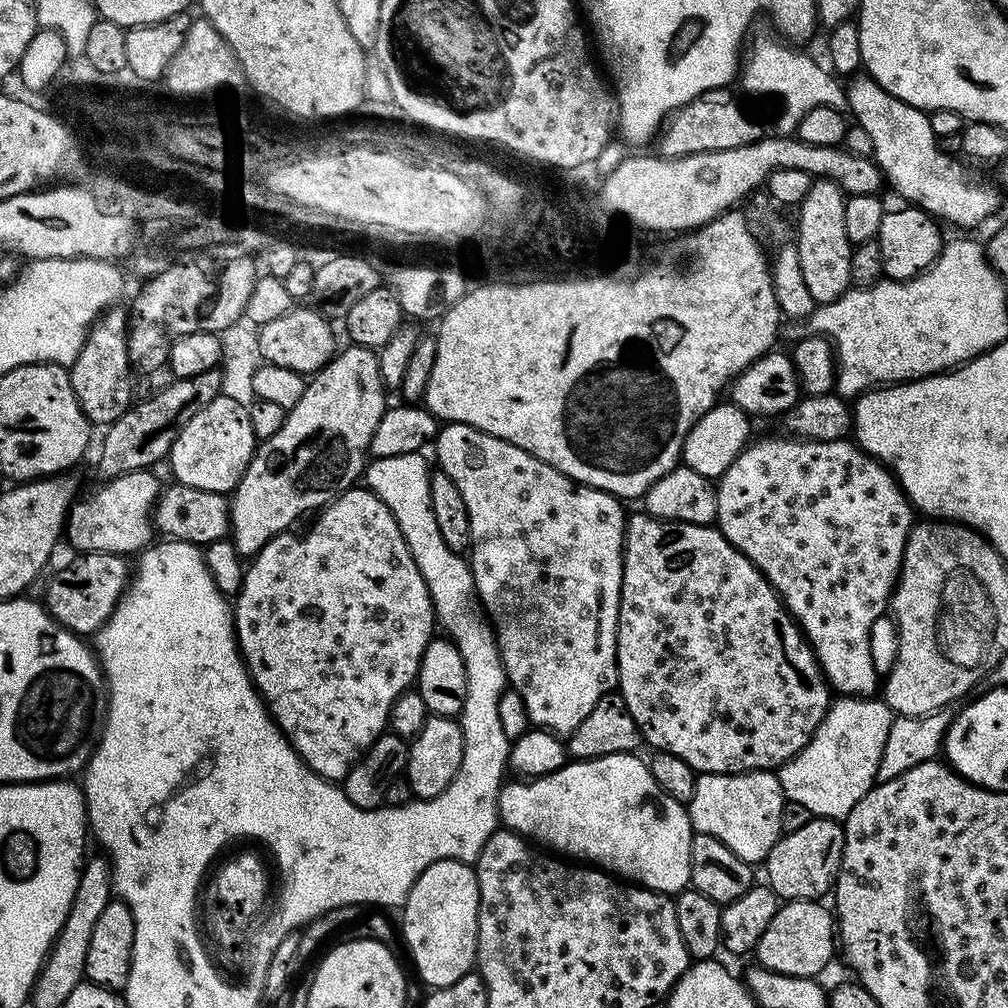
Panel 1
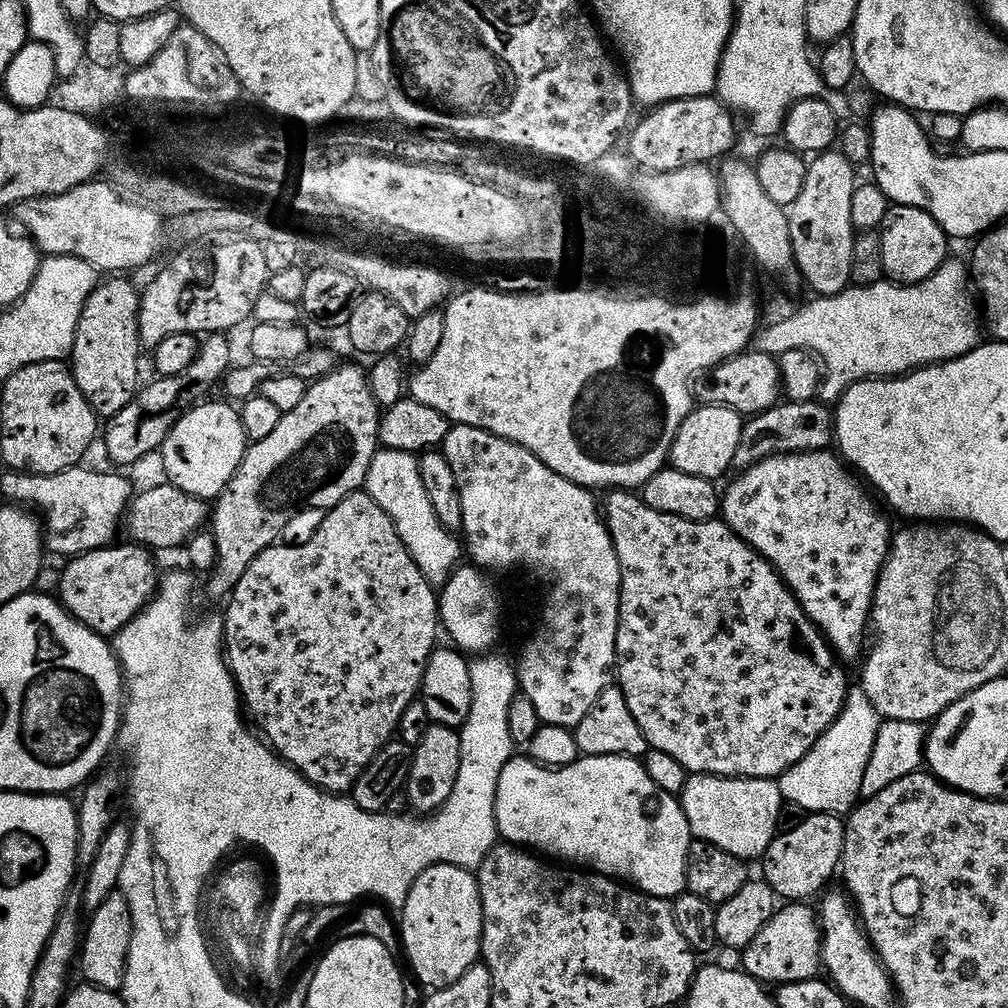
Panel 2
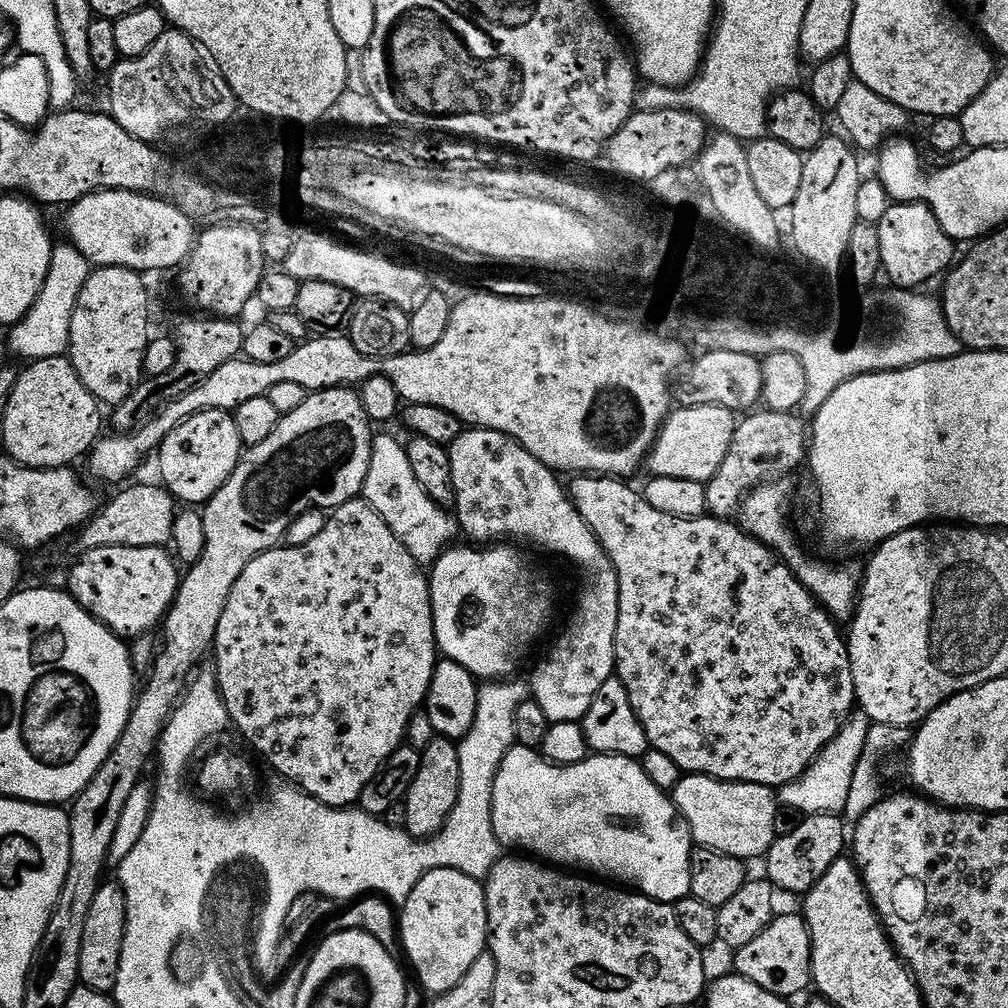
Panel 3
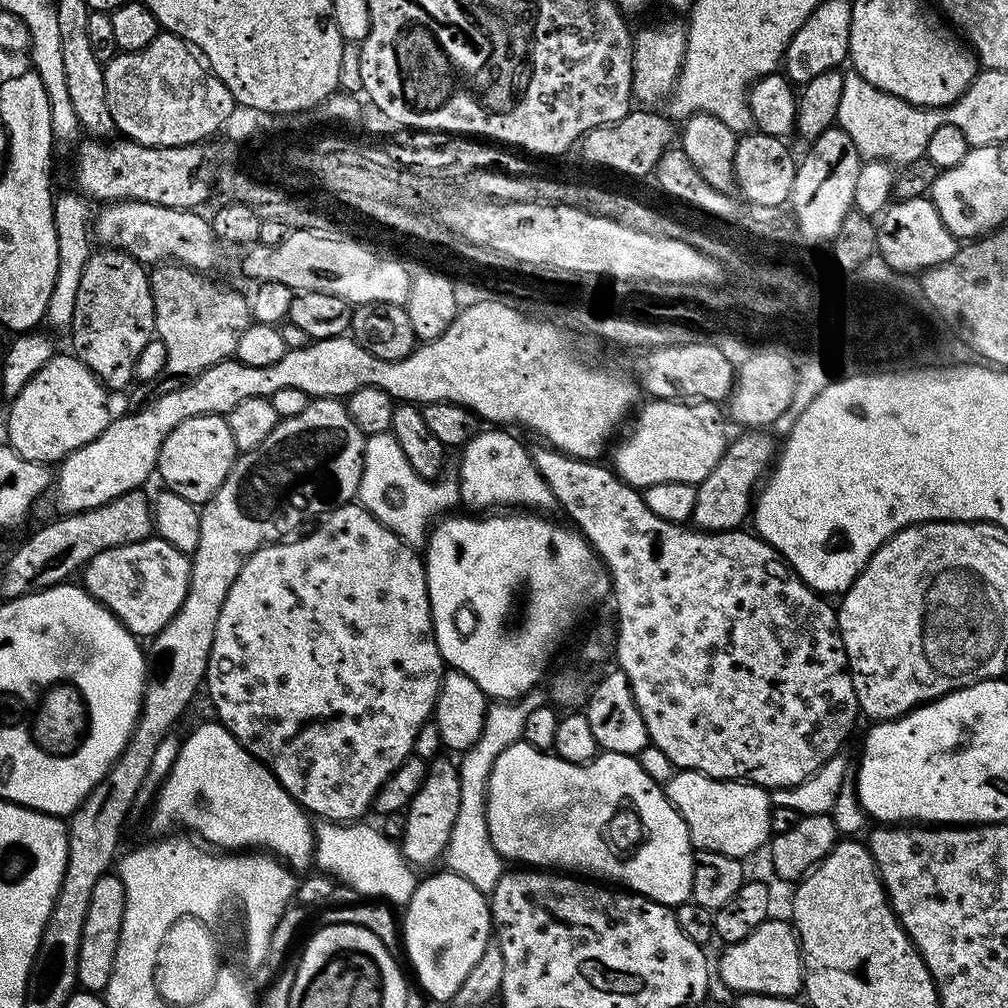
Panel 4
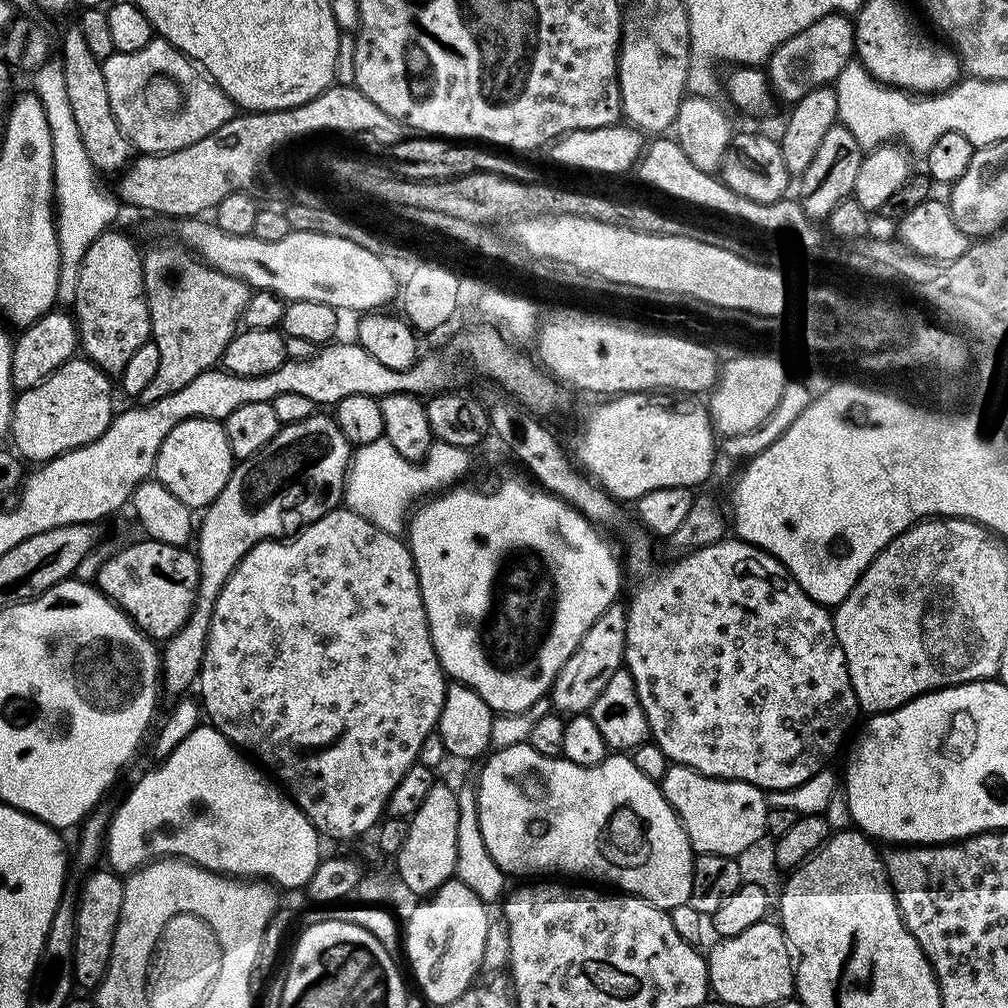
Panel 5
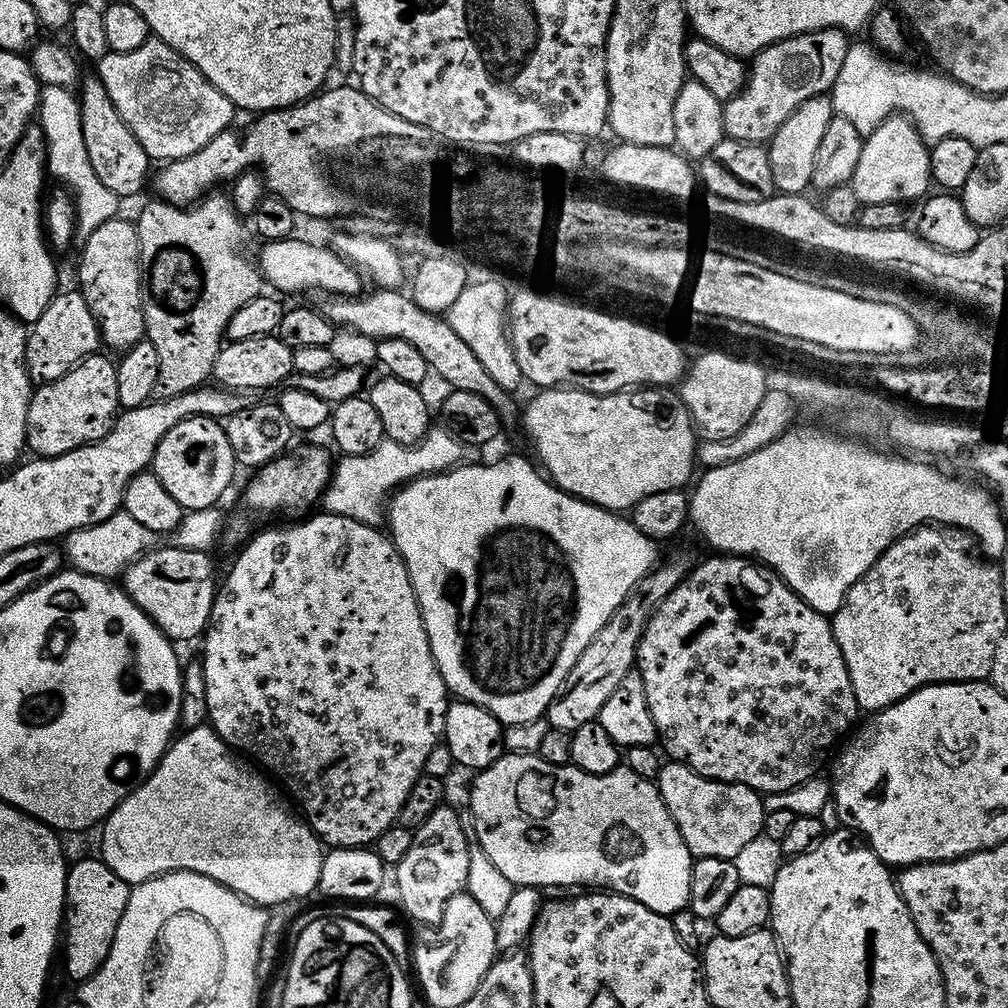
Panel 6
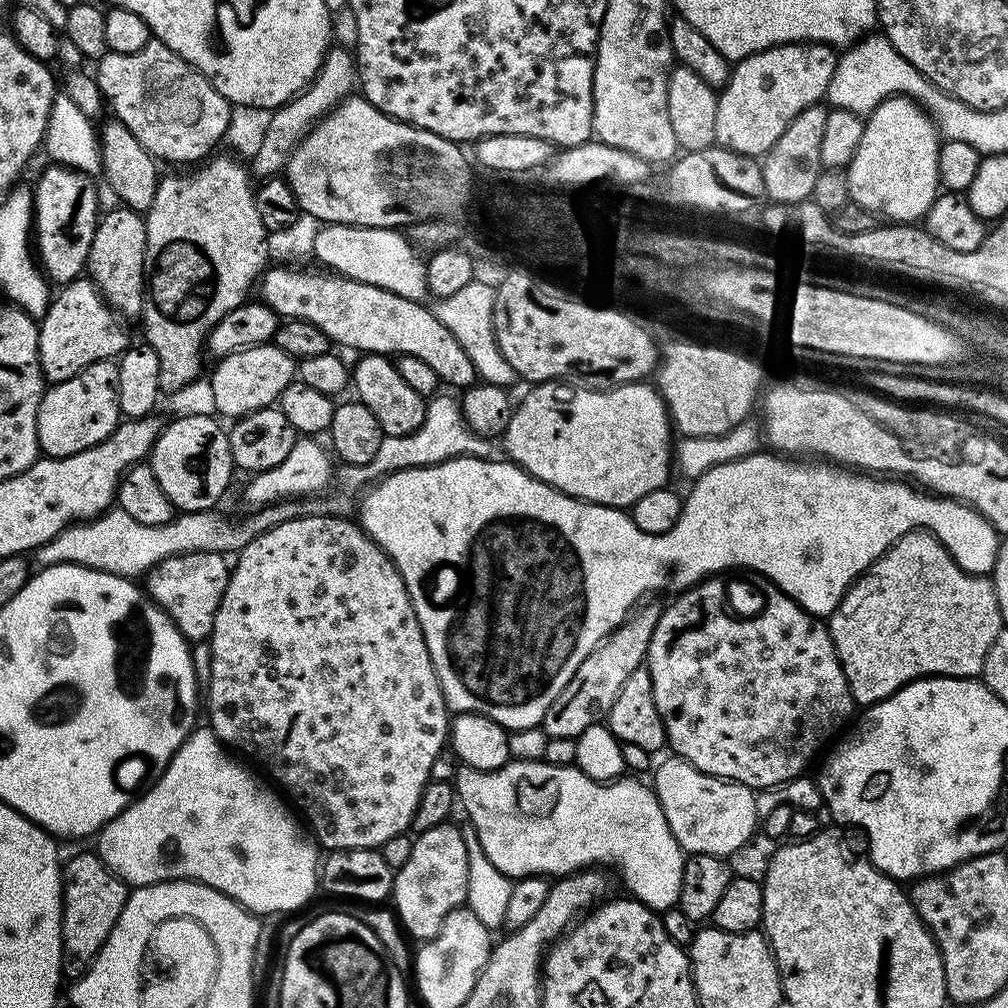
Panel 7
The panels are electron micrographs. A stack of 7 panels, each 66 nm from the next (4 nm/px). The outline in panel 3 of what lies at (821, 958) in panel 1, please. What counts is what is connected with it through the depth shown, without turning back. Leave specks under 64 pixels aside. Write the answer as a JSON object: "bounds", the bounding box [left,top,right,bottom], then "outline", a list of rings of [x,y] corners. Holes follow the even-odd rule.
{"bounds":[735,912,812,998],"outline":[[[784,912],[773,915],[772,921],[746,946],[735,949],[735,975],[758,982],[762,990],[770,990],[776,996],[793,998],[804,987],[809,987],[812,978],[812,947],[810,934],[803,915]]]}

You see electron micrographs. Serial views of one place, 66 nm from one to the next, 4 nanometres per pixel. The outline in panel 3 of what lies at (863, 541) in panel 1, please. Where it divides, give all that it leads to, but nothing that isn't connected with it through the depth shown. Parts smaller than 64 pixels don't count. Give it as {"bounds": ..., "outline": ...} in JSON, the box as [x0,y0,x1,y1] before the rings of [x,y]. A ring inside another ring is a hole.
{"bounds":[738,478,862,622],"outline":[[[772,478],[763,484],[757,484],[744,493],[738,509],[738,523],[745,532],[760,540],[767,548],[772,549],[788,568],[802,582],[802,586],[816,599],[816,603],[837,621],[844,622],[851,617],[856,606],[856,593],[862,579],[848,562],[829,562],[827,559],[815,560],[804,553],[802,545],[792,533],[792,524],[788,521],[788,511],[792,508],[792,488],[784,478]],[[828,563],[828,564],[827,564]]]}

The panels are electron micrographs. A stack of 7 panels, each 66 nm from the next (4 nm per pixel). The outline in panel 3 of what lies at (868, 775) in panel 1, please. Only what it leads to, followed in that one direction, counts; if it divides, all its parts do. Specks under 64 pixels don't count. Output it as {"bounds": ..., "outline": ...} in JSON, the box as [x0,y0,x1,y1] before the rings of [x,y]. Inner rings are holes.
{"bounds":[778,710,870,814],"outline":[[[856,710],[848,717],[846,723],[840,727],[838,734],[826,742],[819,754],[812,759],[812,764],[801,776],[780,785],[778,789],[779,803],[794,806],[799,812],[811,814],[813,812],[831,812],[840,814],[844,811],[846,796],[850,789],[857,760],[864,746],[870,721],[864,712]]]}

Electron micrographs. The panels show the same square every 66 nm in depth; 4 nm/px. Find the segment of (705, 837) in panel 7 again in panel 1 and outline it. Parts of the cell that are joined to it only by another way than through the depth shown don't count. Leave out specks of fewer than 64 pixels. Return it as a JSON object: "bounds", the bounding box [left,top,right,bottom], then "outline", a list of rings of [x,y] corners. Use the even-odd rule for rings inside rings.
{"bounds":[686,770,784,866],"outline":[[[765,770],[762,772],[733,772],[730,776],[726,774],[697,775],[694,798],[686,807],[696,832],[718,838],[723,844],[730,846],[730,850],[734,850],[738,858],[742,858],[747,864],[756,866],[766,859],[782,835],[780,819],[784,802],[784,791],[780,789],[779,775],[775,771]]]}

